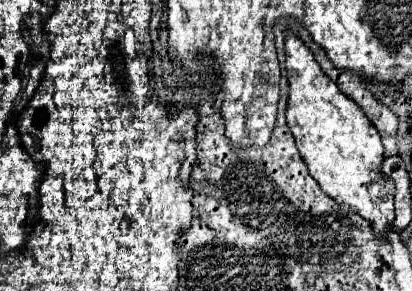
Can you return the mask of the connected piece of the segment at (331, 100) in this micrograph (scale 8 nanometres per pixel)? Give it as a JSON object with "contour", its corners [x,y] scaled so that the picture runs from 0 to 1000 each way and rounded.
{"contour":[[[706,103],[692,110],[692,186],[701,275],[701,351],[692,399],[750,598],[794,674],[803,674],[818,701],[852,708],[905,770],[905,797],[915,811],[930,811],[949,790],[954,763],[954,619],[925,598],[930,502],[920,454],[876,371],[847,344],[779,241],[755,172]]]}

